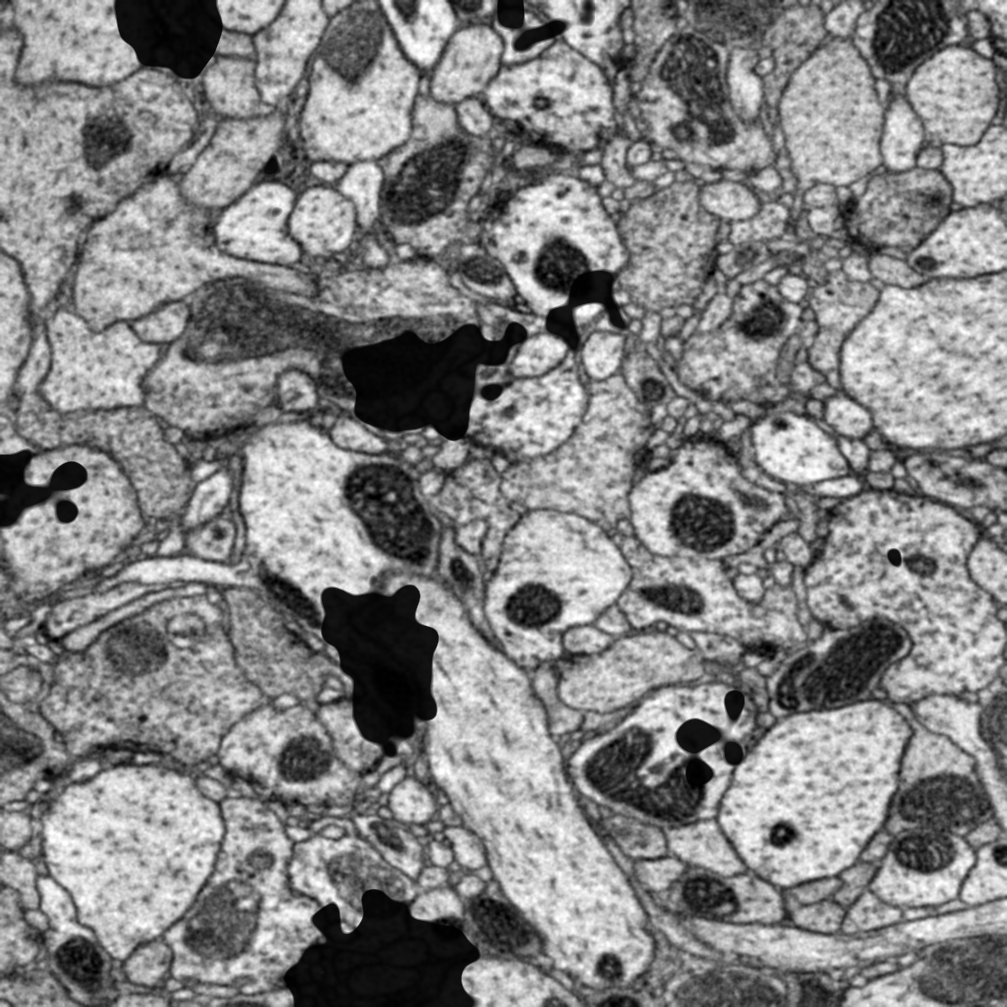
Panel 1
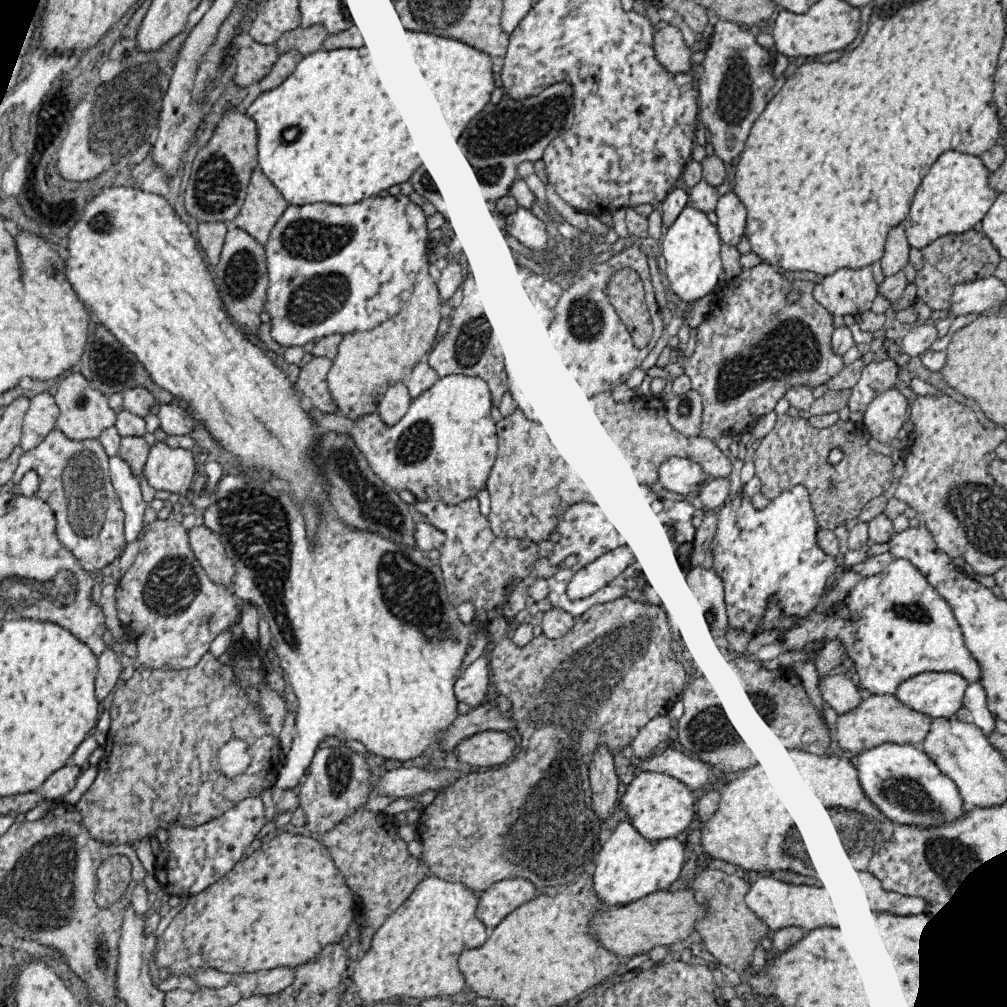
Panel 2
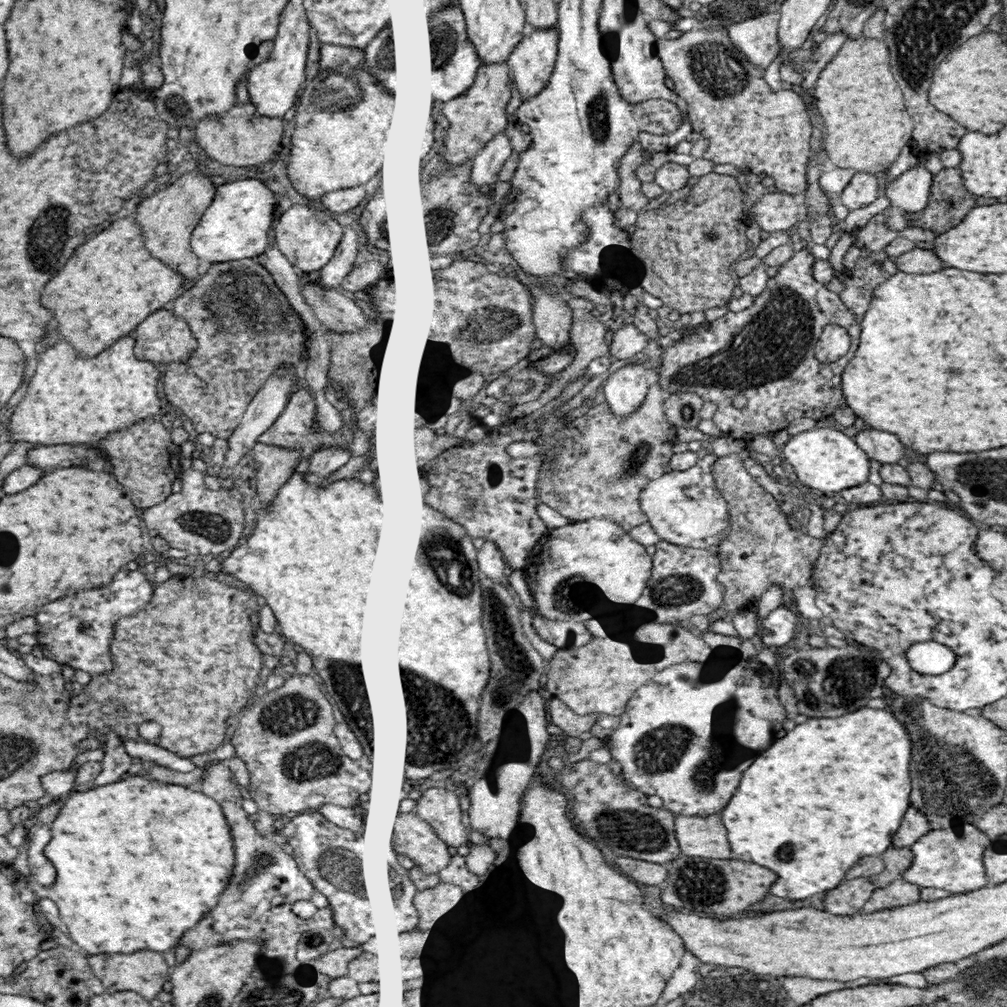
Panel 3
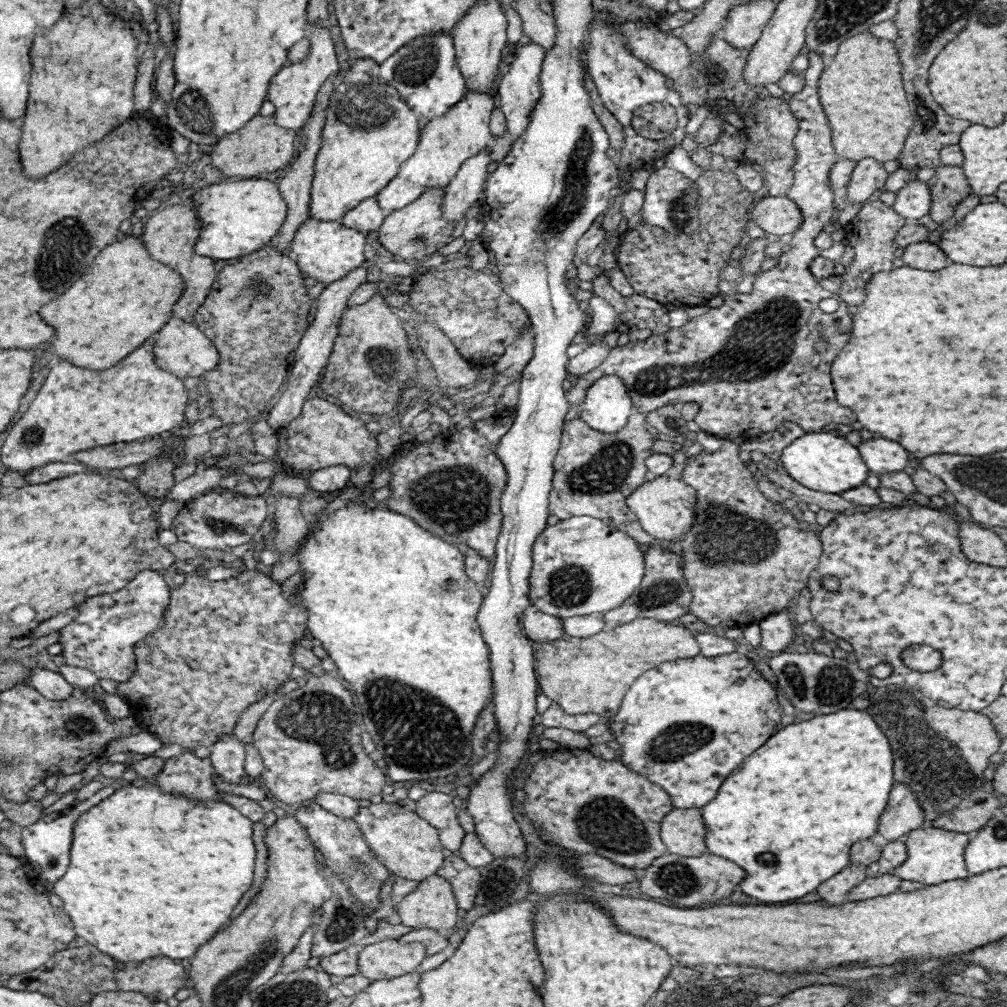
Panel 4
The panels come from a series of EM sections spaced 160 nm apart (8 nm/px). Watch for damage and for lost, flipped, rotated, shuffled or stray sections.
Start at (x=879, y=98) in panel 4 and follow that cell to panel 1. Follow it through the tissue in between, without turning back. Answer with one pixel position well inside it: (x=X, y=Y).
(x=832, y=124)

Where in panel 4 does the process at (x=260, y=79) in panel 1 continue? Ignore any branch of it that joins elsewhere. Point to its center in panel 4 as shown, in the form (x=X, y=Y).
(x=293, y=91)

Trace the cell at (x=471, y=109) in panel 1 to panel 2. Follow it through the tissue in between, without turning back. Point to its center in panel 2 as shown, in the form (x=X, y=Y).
(x=841, y=694)

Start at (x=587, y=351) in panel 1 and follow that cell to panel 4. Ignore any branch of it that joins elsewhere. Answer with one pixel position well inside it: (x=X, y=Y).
(x=606, y=405)

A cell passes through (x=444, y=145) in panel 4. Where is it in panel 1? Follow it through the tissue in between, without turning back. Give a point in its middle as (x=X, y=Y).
(x=471, y=58)

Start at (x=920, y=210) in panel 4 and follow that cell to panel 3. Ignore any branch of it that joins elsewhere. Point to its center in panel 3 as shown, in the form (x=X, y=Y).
(x=911, y=191)

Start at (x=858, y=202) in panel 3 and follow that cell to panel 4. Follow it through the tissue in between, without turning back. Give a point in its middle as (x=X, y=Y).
(x=868, y=176)

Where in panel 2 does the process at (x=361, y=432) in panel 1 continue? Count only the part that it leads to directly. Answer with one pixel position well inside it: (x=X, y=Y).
(x=470, y=688)

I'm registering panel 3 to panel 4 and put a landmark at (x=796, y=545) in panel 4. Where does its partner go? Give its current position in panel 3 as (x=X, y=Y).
(x=807, y=545)

